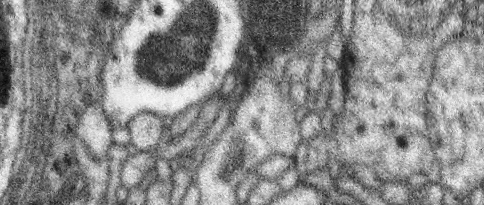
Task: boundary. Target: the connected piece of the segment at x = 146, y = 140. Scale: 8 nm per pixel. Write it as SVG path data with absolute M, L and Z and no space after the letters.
M139 113L126 125L129 143L136 151L147 151L157 147L166 121L149 113Z

